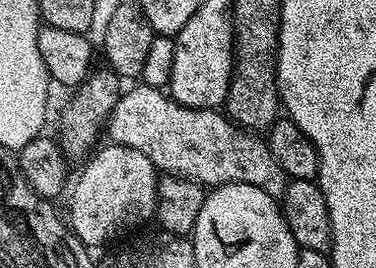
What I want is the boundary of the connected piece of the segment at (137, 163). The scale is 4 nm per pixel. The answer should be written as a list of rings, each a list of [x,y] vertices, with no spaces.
[[[107,143],[87,160],[81,175],[71,187],[69,225],[85,245],[101,245],[117,233],[154,214],[158,193],[158,172],[141,151],[127,145]]]

